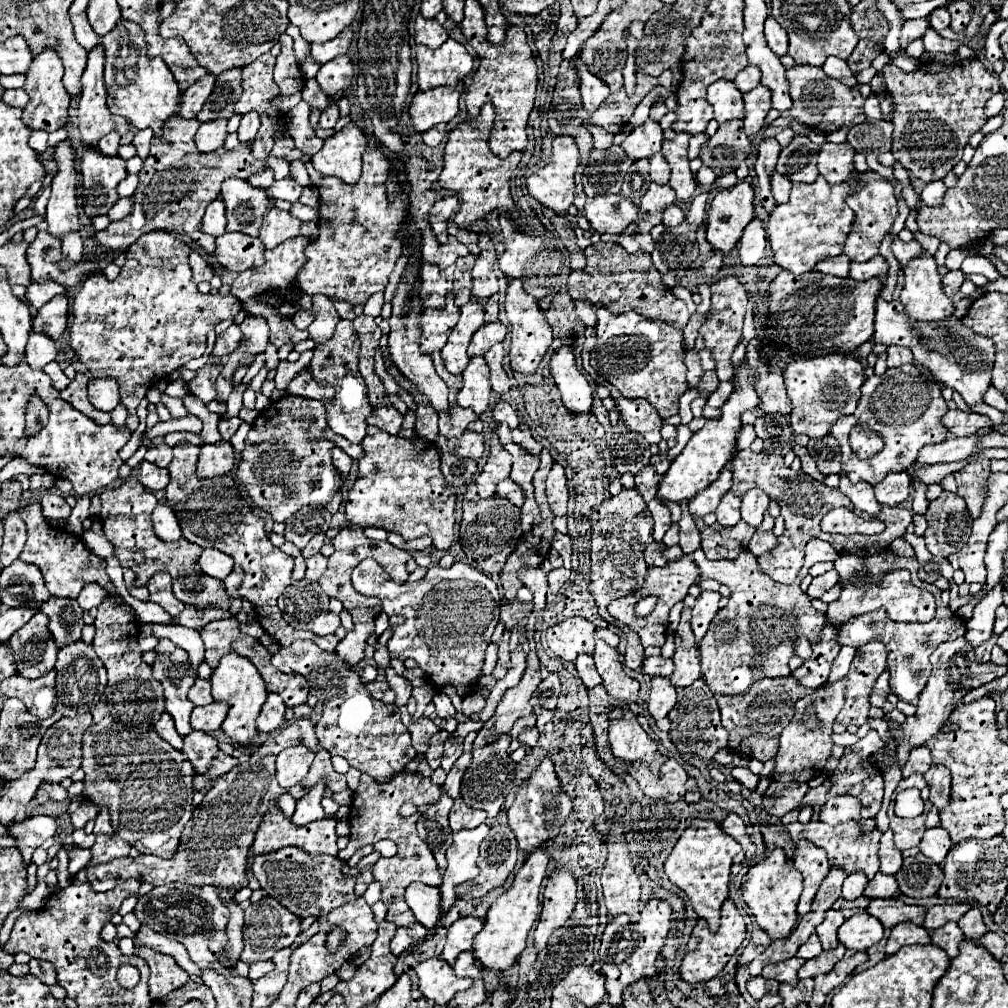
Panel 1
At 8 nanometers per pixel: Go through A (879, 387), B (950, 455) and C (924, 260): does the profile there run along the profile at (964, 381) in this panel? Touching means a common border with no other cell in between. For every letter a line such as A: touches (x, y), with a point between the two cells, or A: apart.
A: touches (929, 372)
B: apart
C: touches (921, 322)

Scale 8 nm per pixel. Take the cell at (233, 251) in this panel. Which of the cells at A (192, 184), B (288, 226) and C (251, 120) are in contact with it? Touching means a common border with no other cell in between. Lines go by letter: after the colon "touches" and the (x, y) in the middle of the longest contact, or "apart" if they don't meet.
A: touches (215, 247)
B: touches (262, 243)
C: apart

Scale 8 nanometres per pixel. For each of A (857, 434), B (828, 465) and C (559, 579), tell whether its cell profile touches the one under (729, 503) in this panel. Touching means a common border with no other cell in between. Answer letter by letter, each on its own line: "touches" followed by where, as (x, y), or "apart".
A: apart
B: apart
C: apart

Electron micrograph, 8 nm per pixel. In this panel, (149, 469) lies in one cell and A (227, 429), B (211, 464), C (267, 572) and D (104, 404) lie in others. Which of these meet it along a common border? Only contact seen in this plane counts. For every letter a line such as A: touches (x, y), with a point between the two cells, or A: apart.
A: apart
B: apart
C: touches (169, 477)
D: apart

